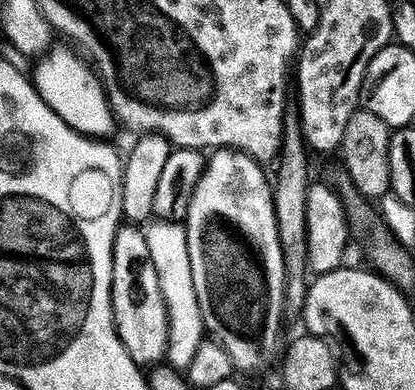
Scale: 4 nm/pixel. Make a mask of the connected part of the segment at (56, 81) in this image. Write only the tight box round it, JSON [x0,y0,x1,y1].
[33,47,117,138]

